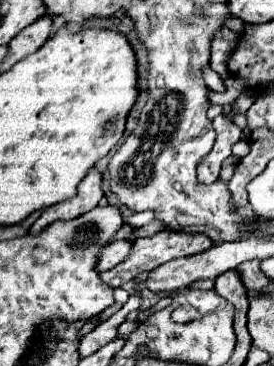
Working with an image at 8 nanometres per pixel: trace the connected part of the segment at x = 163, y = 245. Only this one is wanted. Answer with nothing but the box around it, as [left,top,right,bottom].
[100,231,214,287]

